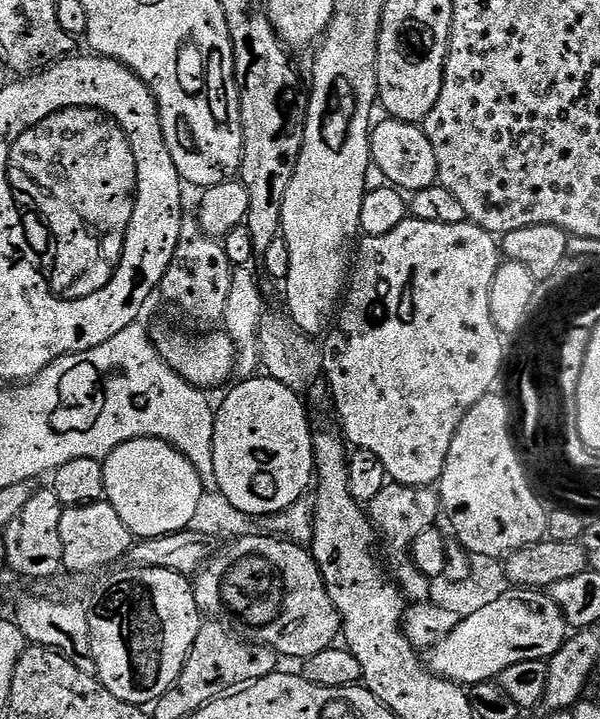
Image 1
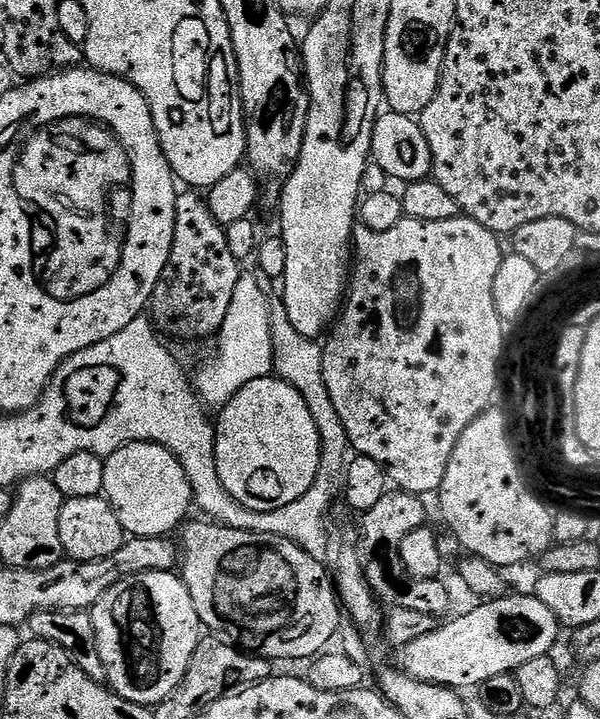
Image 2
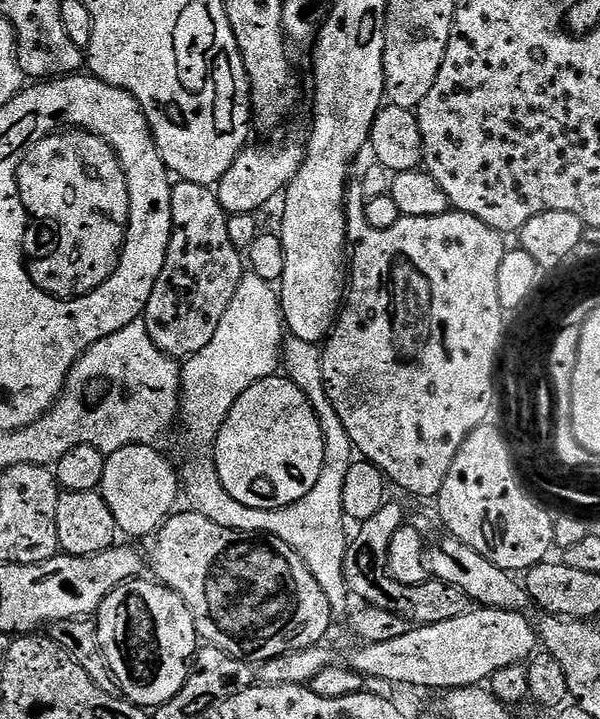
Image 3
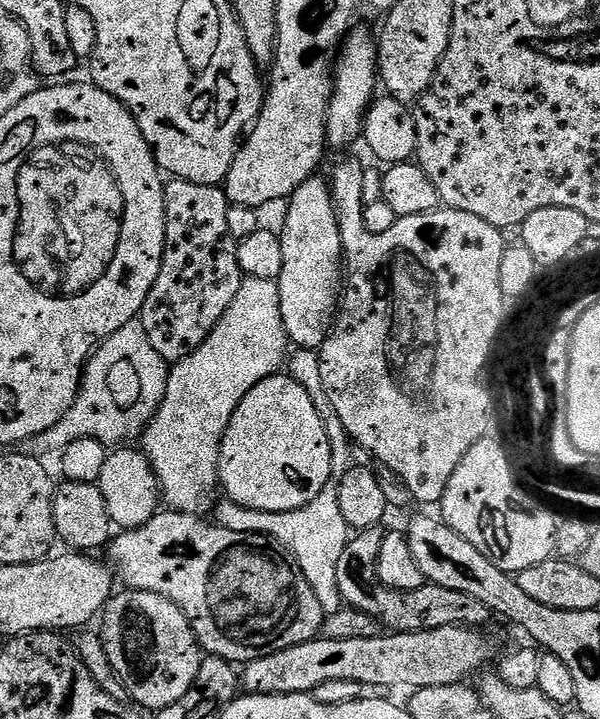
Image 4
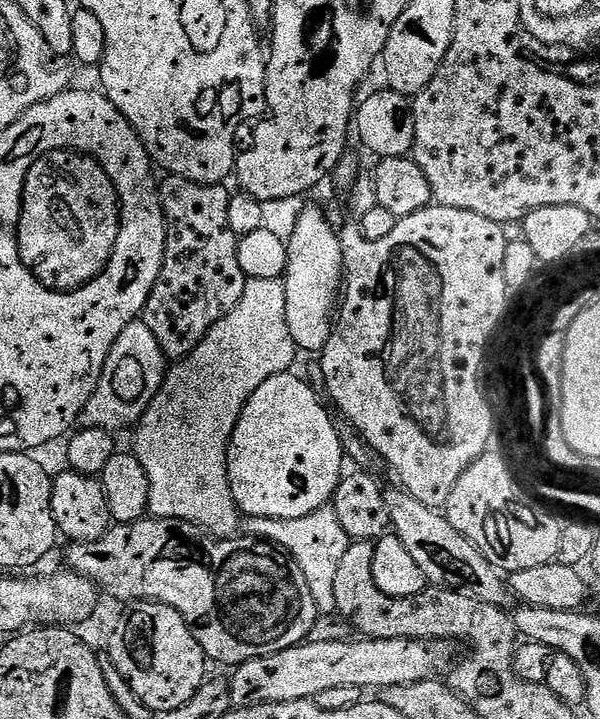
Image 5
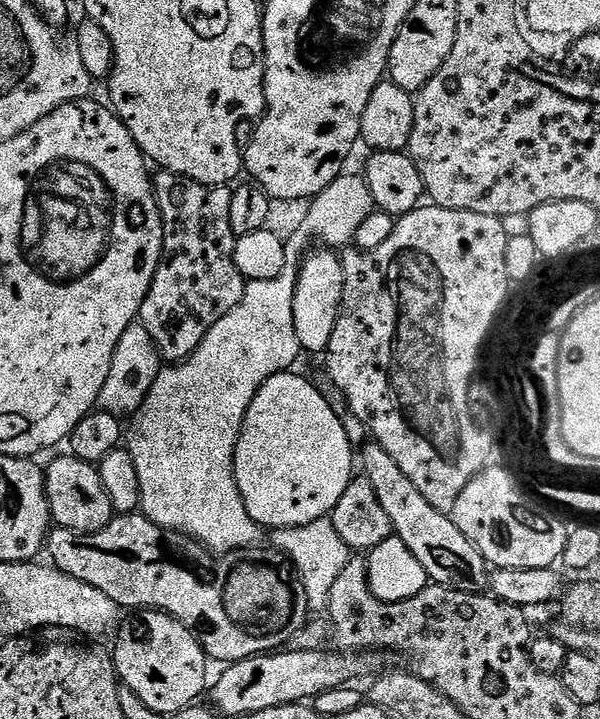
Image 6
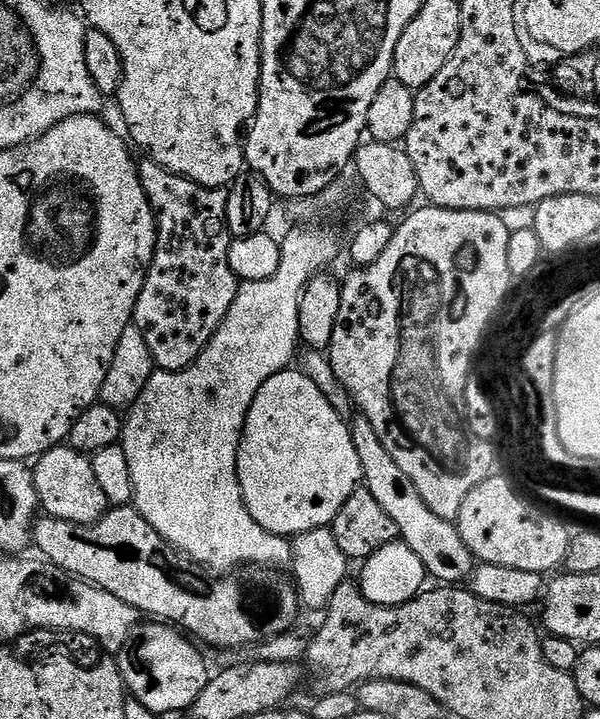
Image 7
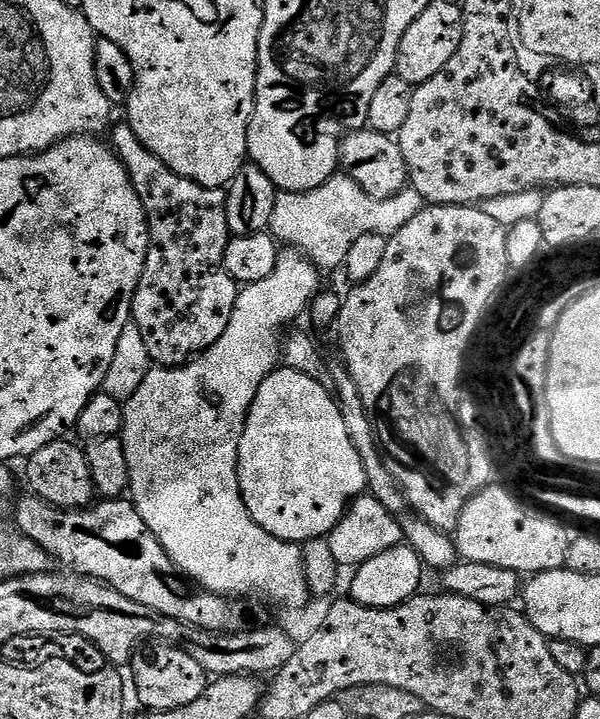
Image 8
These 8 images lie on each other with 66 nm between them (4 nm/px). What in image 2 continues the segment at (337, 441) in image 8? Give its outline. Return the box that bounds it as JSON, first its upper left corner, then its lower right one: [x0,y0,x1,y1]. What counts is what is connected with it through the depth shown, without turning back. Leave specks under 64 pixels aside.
[215,375,320,512]

